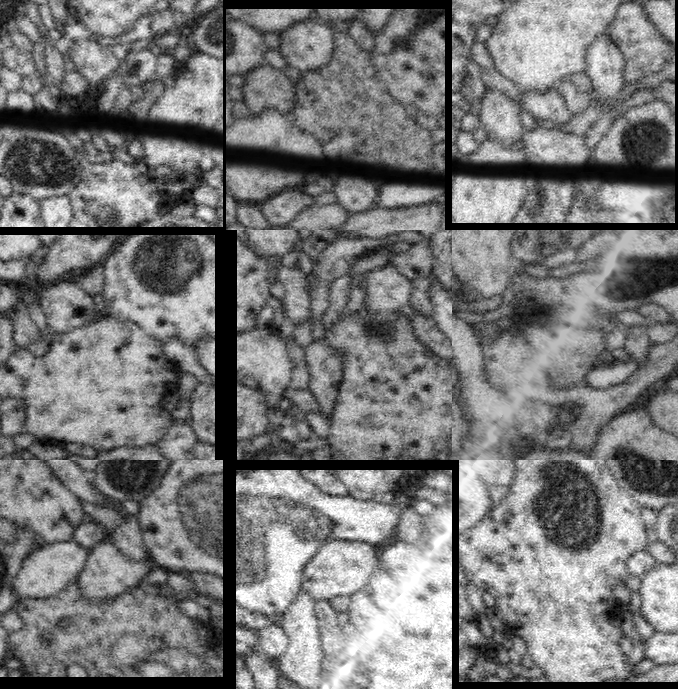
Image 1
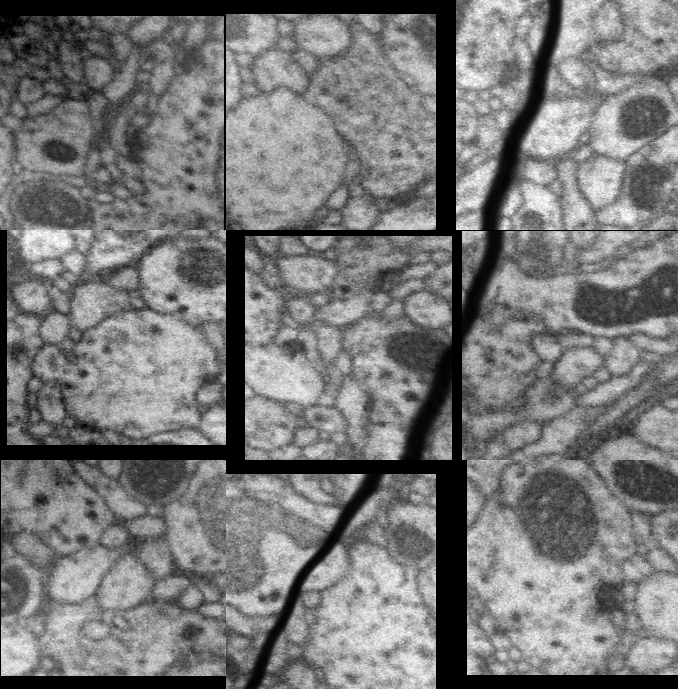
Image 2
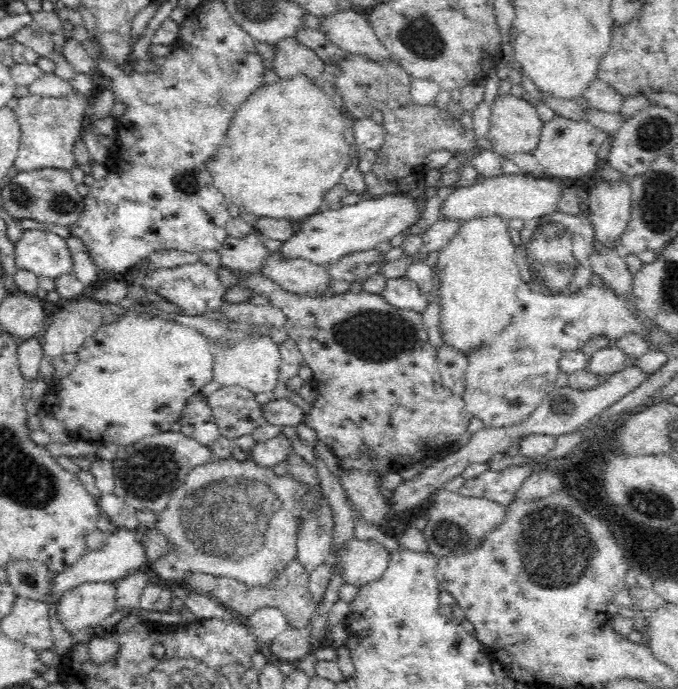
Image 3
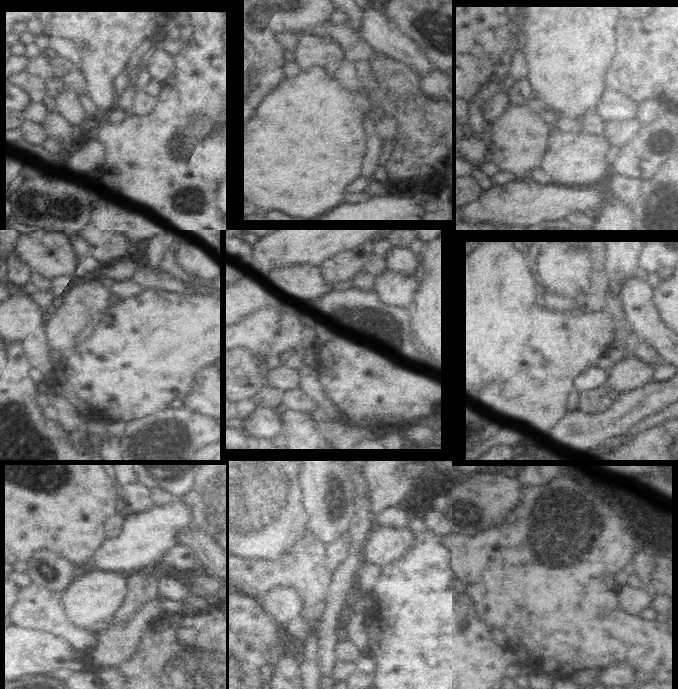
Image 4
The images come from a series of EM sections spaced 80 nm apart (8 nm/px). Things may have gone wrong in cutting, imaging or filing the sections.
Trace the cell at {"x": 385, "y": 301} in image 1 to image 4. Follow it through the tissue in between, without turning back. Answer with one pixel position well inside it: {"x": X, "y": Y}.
{"x": 396, "y": 290}

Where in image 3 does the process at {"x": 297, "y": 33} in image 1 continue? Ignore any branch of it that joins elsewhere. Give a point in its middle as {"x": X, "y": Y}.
{"x": 350, "y": 29}

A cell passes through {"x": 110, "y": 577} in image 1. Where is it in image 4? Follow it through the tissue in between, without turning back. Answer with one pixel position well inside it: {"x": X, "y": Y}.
{"x": 94, "y": 597}

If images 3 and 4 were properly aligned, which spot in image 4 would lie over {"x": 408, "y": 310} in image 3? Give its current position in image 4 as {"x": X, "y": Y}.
{"x": 393, "y": 308}

